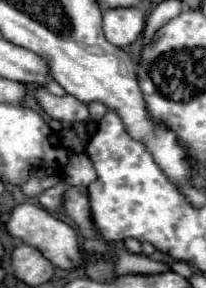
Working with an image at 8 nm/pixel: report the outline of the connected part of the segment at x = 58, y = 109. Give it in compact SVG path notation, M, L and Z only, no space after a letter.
M35 87L31 91L31 95L35 95L35 99L39 101L41 109L51 117L57 119L61 123L85 123L89 117L87 105L79 103L73 95L63 95L63 97L55 97L51 95L45 87Z

